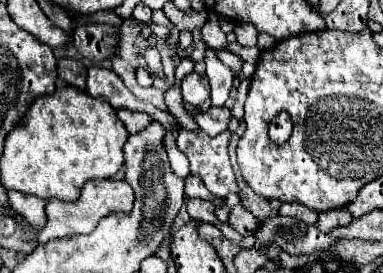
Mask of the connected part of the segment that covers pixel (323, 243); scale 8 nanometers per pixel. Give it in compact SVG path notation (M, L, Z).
M274 216L270 220L262 220L262 226L256 230L258 246L266 246L268 242L278 244L284 252L298 256L308 254L312 250L328 250L336 238L320 232L314 224L298 222L296 218Z

